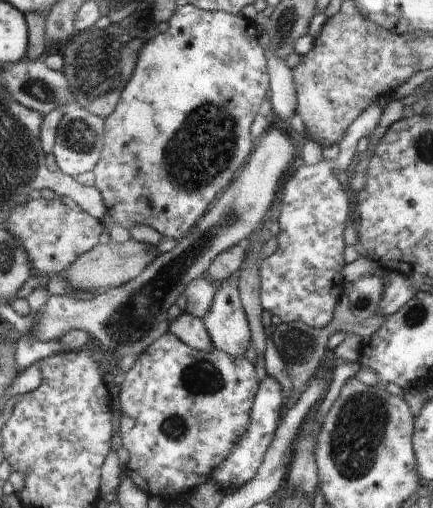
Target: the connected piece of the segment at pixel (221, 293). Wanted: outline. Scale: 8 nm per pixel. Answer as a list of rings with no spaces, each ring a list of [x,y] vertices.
[[[230,279],[216,290],[209,311],[202,317],[213,347],[230,356],[243,356],[252,344],[250,322],[242,306],[237,281]]]

